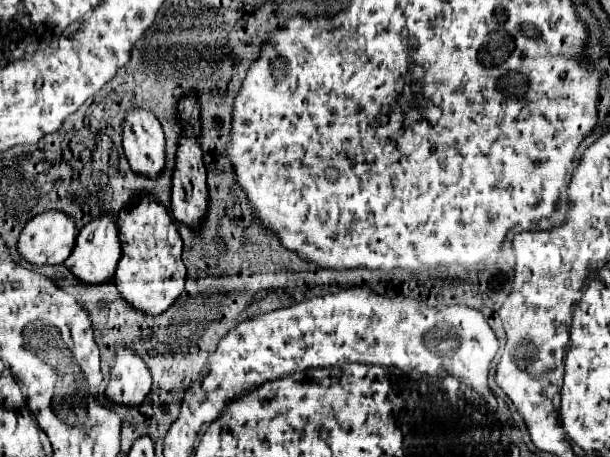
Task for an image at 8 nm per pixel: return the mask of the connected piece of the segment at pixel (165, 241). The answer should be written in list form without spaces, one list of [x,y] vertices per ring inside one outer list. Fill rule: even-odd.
[[[143,196],[117,218],[121,234],[121,260],[115,272],[115,286],[127,304],[147,316],[163,314],[185,288],[185,264],[181,260],[181,236],[169,212],[151,196]]]

